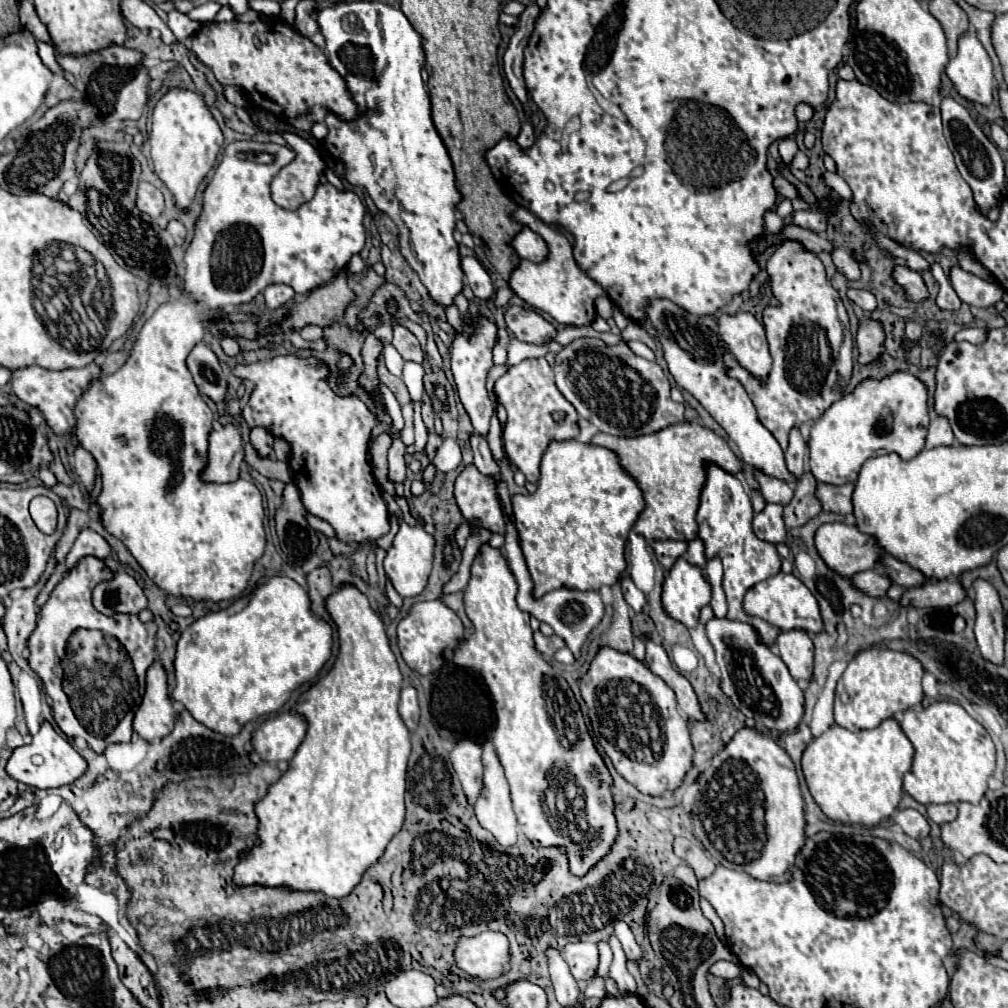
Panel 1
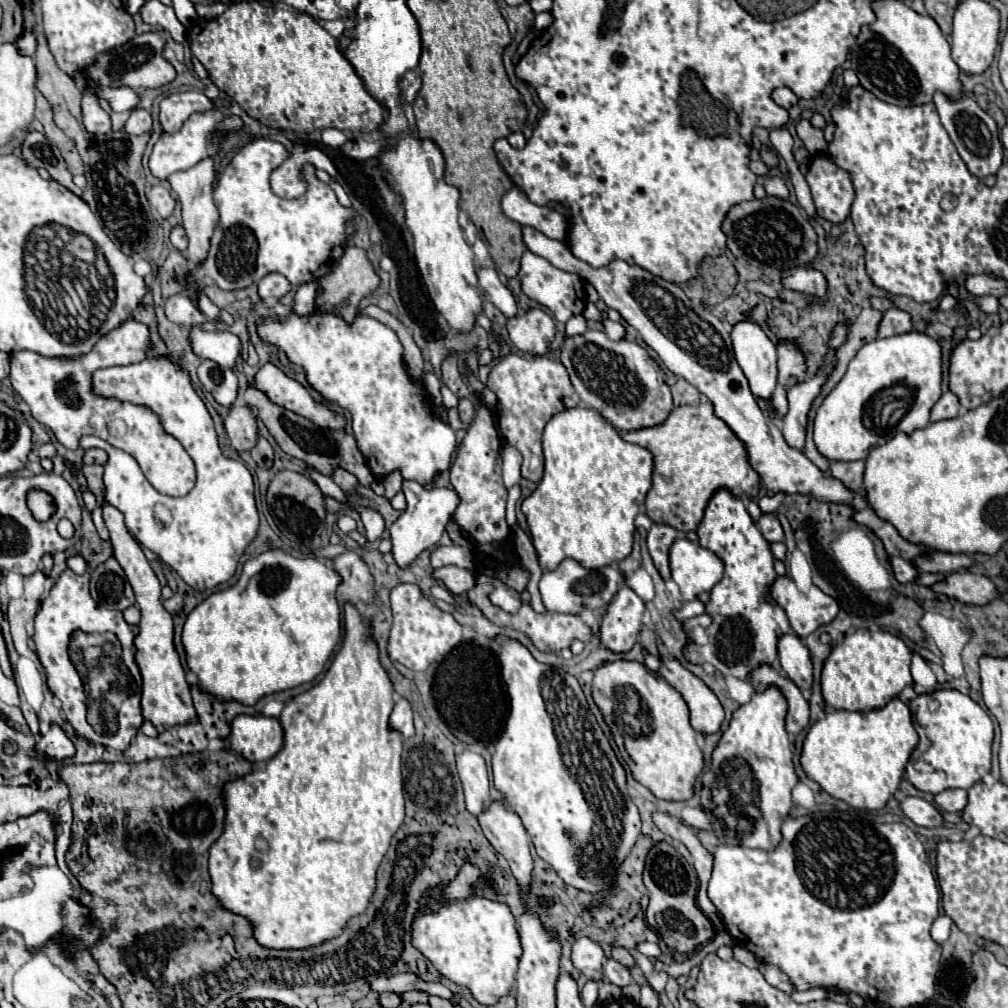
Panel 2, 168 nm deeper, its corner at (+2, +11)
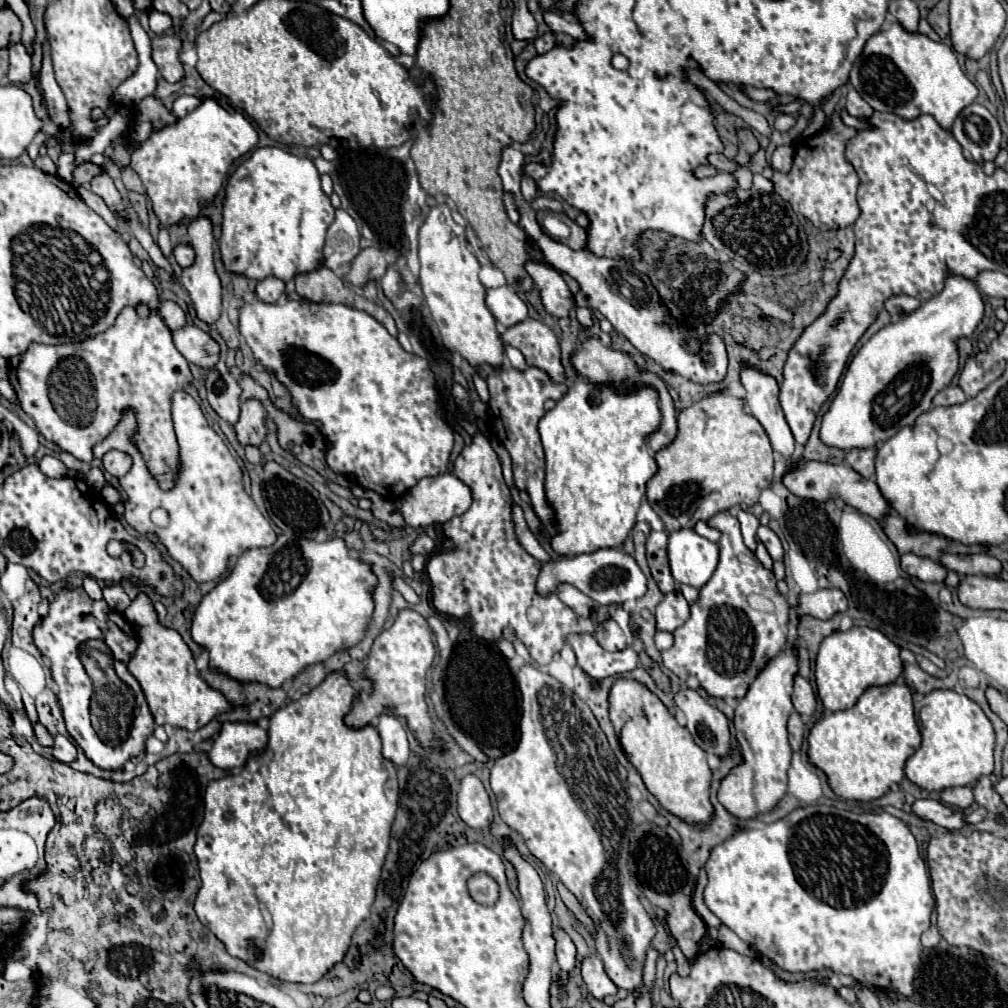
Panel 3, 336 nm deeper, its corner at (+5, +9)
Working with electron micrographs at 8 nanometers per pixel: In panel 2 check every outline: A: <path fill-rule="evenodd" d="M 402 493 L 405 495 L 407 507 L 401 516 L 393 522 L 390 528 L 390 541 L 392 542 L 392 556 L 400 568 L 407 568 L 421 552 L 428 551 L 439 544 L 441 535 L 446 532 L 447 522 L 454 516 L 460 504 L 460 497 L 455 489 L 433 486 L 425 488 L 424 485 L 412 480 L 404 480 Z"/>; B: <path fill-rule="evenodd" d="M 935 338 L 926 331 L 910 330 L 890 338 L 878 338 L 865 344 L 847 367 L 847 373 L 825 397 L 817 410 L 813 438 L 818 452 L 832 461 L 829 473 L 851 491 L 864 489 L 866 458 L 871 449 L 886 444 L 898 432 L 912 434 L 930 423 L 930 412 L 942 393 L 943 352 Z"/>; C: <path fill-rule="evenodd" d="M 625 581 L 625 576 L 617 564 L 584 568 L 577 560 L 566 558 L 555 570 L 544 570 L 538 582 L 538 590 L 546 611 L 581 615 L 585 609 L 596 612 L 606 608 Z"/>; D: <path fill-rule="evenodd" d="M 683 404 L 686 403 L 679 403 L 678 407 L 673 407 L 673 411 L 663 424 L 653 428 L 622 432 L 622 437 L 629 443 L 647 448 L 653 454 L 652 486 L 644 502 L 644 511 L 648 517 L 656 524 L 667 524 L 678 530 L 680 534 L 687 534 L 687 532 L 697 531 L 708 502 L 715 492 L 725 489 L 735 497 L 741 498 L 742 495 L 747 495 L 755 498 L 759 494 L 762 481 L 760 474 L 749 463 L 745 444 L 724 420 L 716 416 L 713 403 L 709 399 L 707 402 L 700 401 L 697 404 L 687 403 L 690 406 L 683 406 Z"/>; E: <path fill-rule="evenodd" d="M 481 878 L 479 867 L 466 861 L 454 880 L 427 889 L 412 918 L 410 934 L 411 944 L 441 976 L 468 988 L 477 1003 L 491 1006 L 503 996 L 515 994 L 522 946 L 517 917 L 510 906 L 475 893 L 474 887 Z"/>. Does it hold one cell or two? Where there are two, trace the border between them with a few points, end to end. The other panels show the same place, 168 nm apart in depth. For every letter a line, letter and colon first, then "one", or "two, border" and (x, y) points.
A: one
B: two, border (865, 460), (848, 460), (832, 461)
C: one
D: one
E: one

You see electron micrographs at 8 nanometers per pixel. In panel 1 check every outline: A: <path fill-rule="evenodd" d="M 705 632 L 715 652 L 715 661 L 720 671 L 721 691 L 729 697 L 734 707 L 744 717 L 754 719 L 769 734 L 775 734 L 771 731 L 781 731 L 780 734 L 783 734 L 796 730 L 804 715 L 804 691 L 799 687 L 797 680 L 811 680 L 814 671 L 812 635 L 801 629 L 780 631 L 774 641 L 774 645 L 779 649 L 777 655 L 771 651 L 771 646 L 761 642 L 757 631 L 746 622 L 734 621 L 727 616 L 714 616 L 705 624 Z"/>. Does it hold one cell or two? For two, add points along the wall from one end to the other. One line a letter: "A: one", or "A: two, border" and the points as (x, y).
A: two, border (779, 654), (786, 664), (788, 672), (796, 680)

